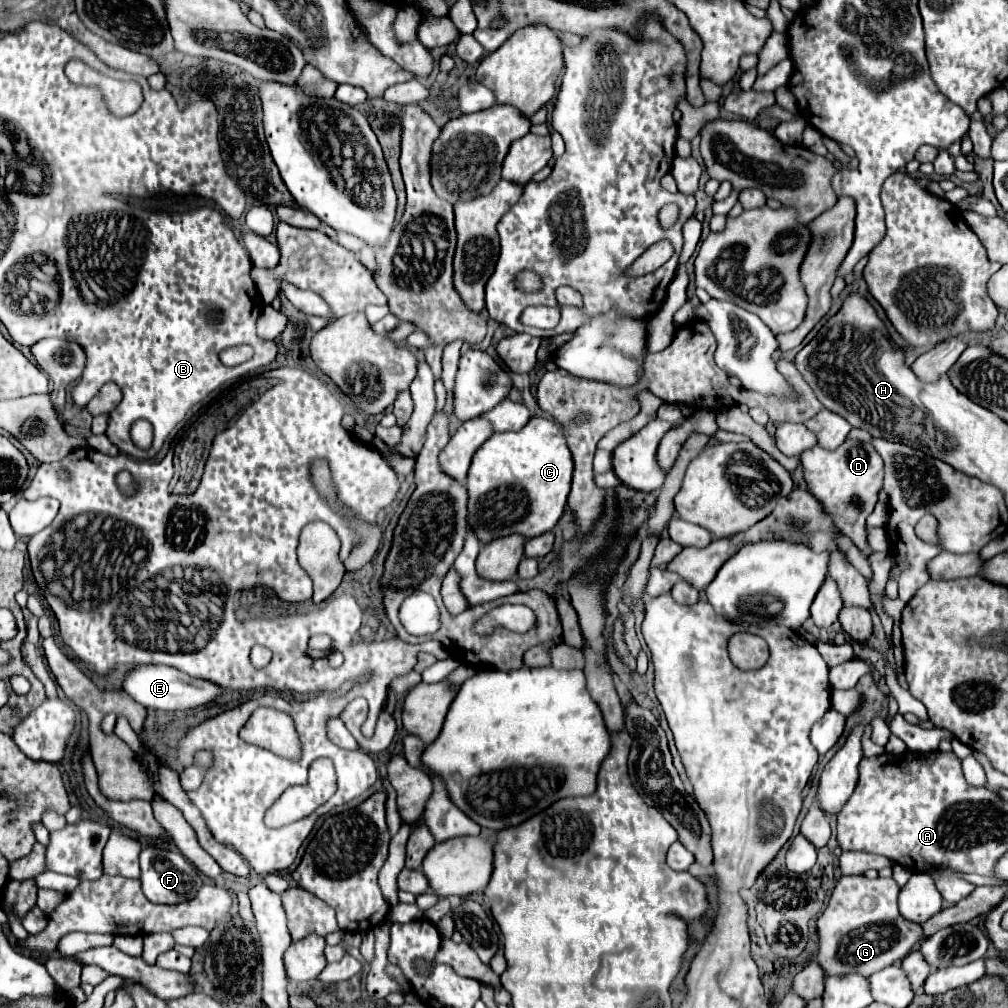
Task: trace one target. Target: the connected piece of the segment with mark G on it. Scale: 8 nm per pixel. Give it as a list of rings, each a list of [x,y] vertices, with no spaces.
[[[845,875],[839,879],[827,909],[817,921],[817,961],[827,975],[861,973],[869,977],[913,951],[913,947],[923,939],[923,927],[901,917],[897,907],[899,891],[901,887],[895,879],[867,879],[863,875]]]

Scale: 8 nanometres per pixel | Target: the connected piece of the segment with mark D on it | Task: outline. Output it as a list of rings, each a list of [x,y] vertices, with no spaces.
[[[847,439],[835,451],[815,445],[803,451],[801,465],[809,493],[813,493],[823,503],[837,527],[841,527],[841,531],[859,547],[863,557],[867,557],[871,549],[867,545],[865,519],[873,513],[885,477],[885,465],[877,449],[871,443],[861,443],[855,439]]]

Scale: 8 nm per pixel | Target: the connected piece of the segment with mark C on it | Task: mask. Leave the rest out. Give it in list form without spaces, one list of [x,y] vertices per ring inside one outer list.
[[[531,417],[529,423],[517,432],[493,433],[489,443],[477,451],[473,457],[473,467],[469,469],[469,523],[473,525],[479,541],[485,545],[495,537],[519,533],[523,537],[537,537],[541,533],[551,531],[561,519],[567,503],[567,495],[571,491],[573,477],[573,457],[567,447],[567,439],[561,423]]]

